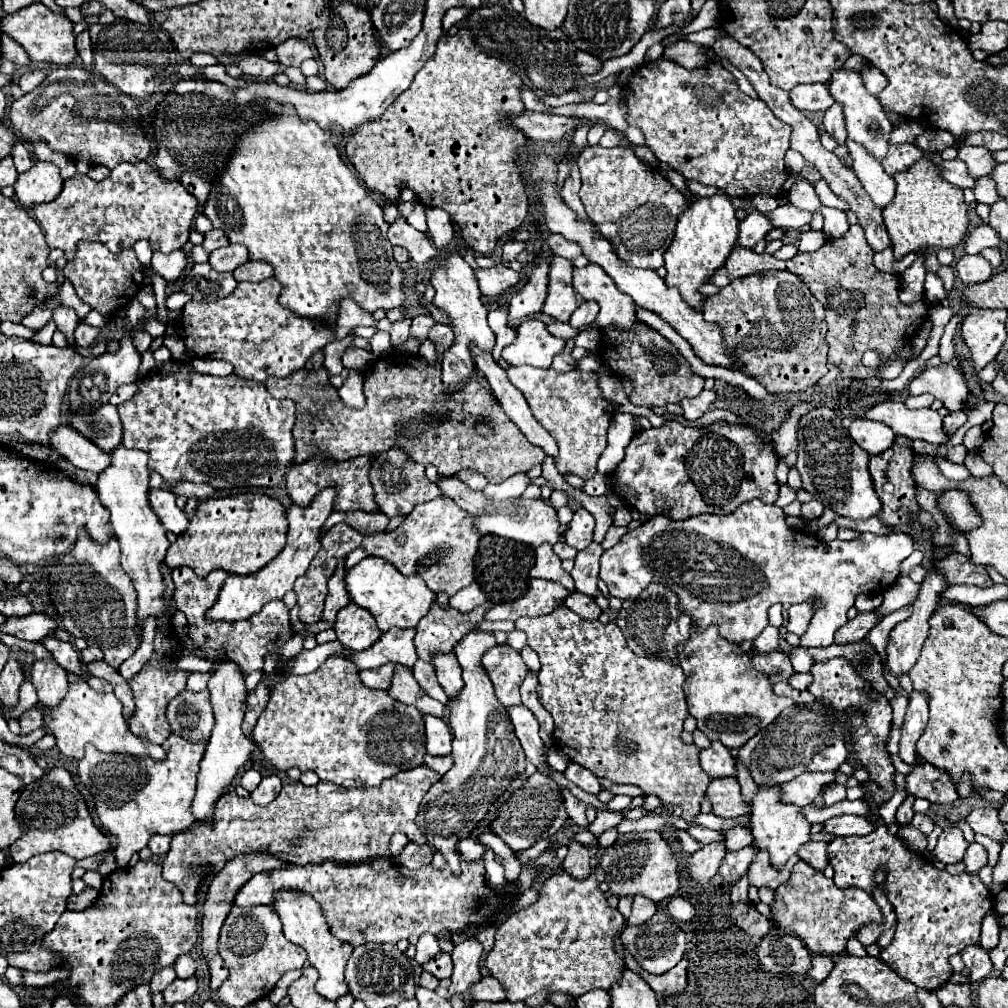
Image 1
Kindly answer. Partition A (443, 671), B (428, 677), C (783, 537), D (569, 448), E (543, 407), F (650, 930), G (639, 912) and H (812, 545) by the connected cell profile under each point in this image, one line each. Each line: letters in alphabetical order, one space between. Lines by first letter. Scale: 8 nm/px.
A
B
C H
D E
F
G

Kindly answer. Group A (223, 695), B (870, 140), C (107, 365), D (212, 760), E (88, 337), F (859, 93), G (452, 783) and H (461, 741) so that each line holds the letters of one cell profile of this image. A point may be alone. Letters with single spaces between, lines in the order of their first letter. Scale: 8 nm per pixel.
A D
B F
C
E
G H

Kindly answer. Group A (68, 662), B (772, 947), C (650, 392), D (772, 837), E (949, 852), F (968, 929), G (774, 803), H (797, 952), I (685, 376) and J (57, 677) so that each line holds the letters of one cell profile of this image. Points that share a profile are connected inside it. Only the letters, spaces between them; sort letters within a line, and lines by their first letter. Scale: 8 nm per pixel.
A
B H
C I
D G
E
F
J

